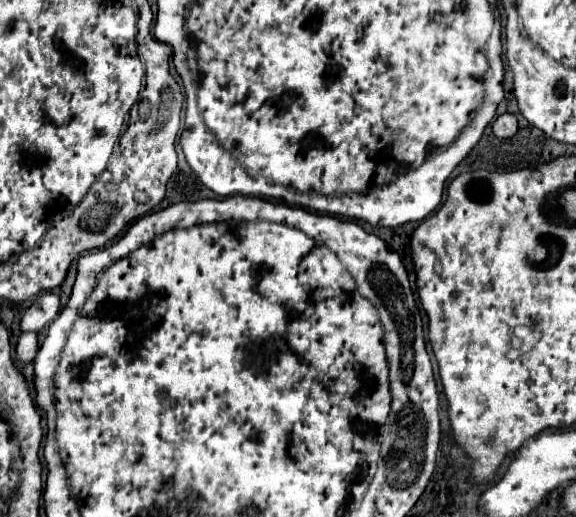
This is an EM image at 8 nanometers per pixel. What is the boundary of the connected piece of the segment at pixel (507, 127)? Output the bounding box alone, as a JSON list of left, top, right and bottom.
[492,113,518,138]

